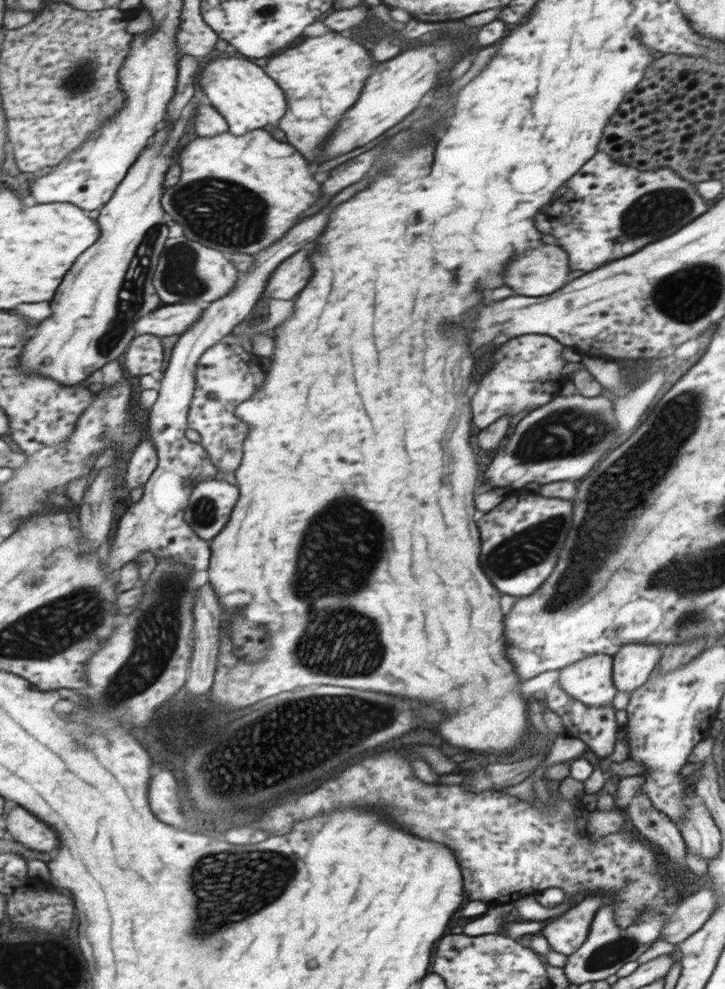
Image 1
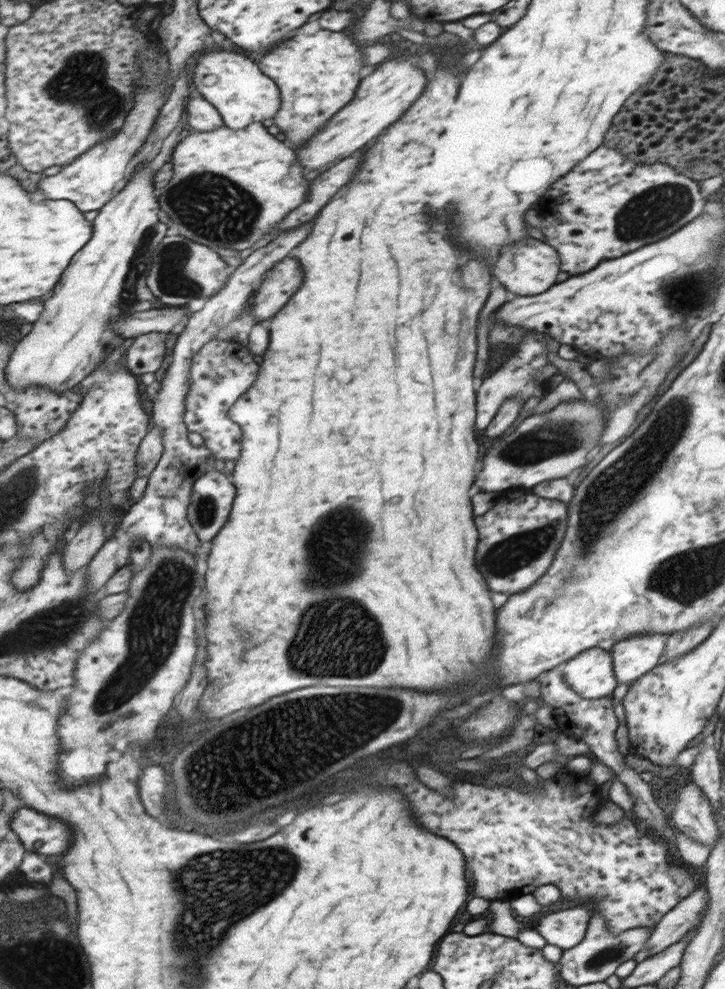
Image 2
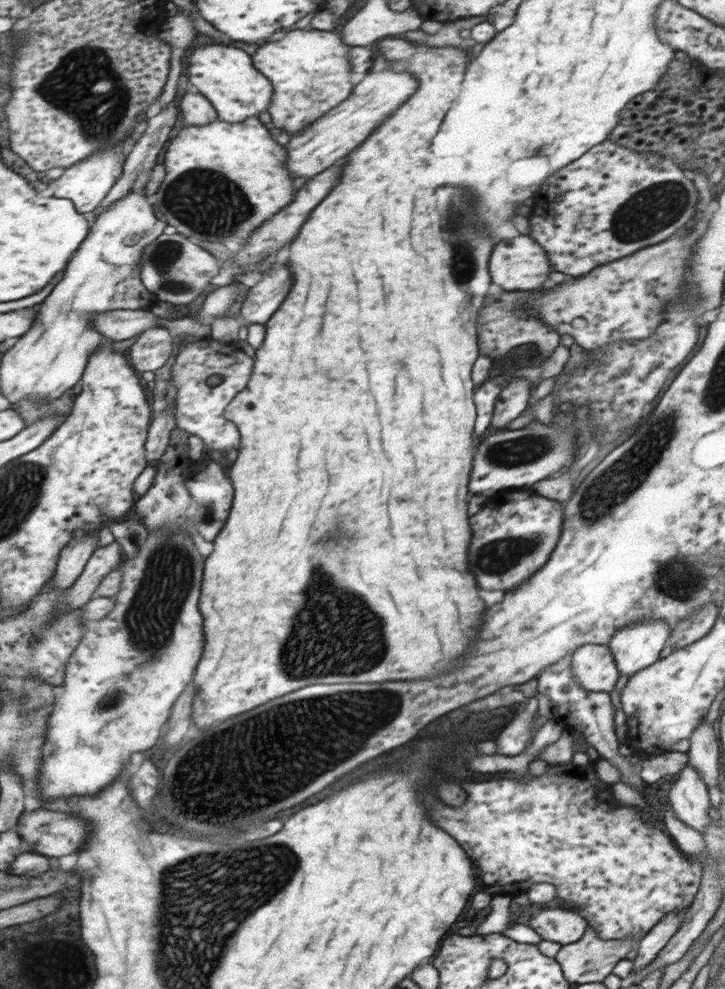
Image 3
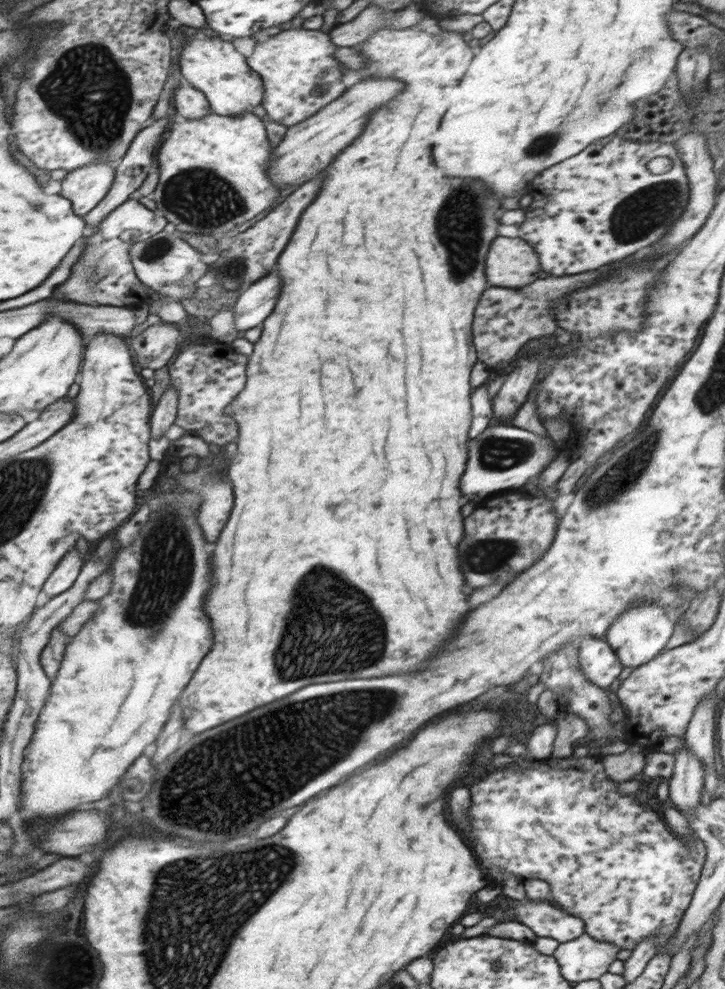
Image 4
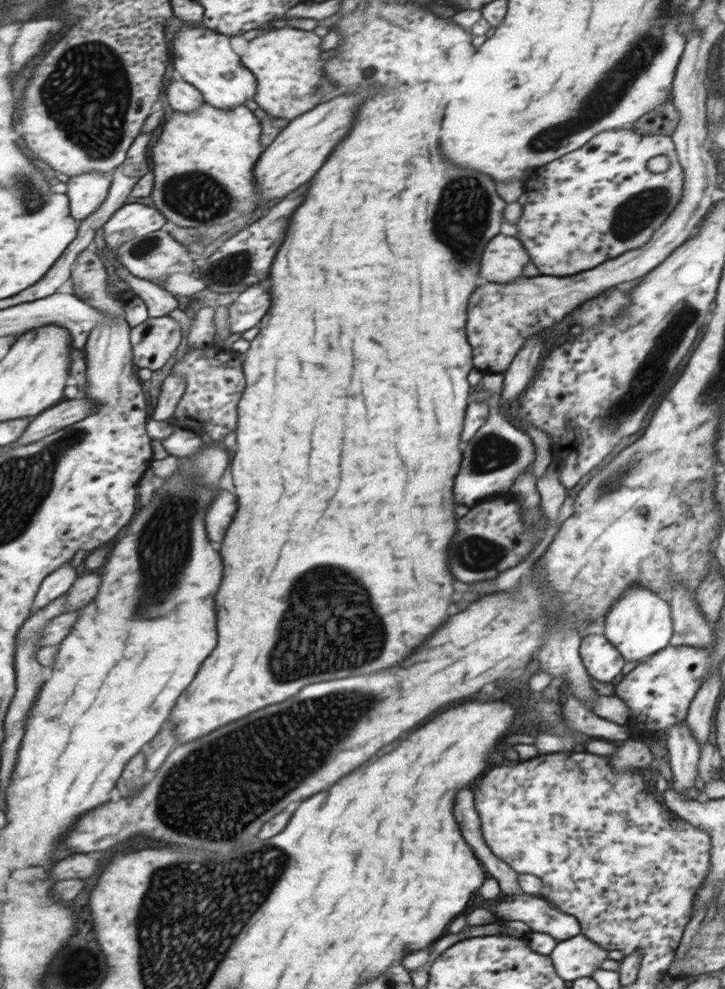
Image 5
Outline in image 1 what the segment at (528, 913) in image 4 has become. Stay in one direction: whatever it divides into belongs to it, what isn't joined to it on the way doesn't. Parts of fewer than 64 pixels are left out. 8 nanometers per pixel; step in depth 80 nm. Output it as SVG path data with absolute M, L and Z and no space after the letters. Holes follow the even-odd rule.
M589 896L566 914L553 918L539 933L548 941L551 950L569 957L583 945L593 918L603 904L600 896Z

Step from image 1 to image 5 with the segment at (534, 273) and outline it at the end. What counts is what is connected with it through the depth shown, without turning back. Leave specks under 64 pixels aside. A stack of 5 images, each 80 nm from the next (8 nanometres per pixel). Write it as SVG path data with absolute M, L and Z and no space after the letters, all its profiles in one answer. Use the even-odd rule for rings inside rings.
M500 233L488 242L482 254L479 276L487 282L506 284L523 276L524 266L530 261L520 240Z

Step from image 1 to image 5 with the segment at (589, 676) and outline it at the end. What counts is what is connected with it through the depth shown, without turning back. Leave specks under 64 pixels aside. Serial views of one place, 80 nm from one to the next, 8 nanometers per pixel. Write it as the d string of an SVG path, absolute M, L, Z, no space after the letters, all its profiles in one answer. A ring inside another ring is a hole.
M586 634L579 654L591 678L609 684L622 672L626 663L604 635Z

